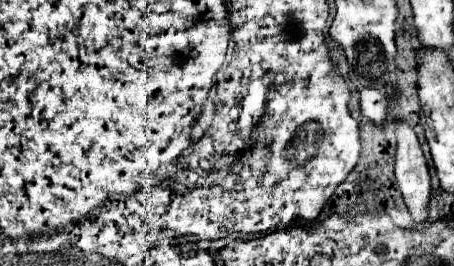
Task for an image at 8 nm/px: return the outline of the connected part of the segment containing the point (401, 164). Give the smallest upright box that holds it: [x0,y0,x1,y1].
[395,122,431,224]

